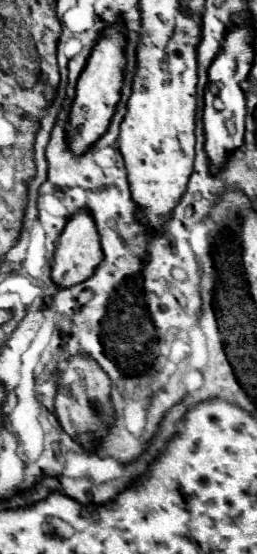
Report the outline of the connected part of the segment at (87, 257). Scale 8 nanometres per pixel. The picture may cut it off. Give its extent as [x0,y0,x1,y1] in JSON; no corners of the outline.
[53,210,103,288]

